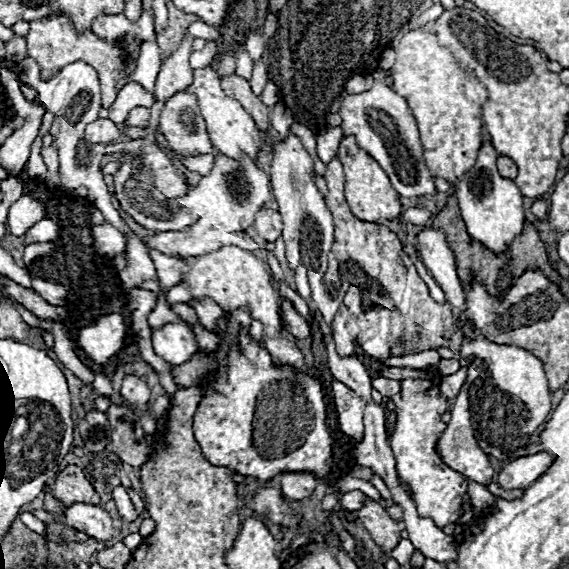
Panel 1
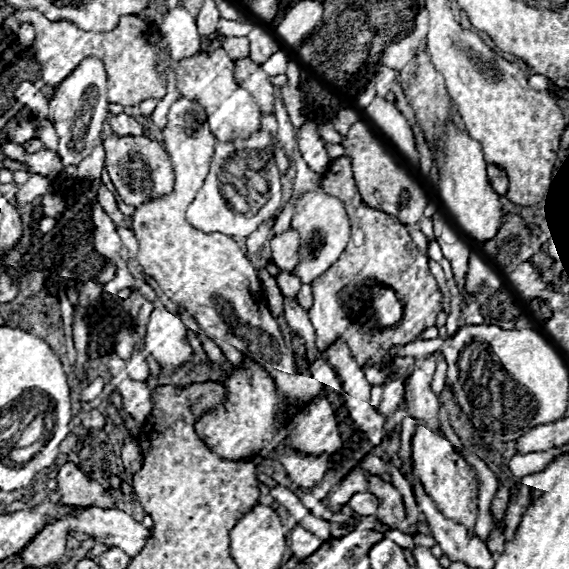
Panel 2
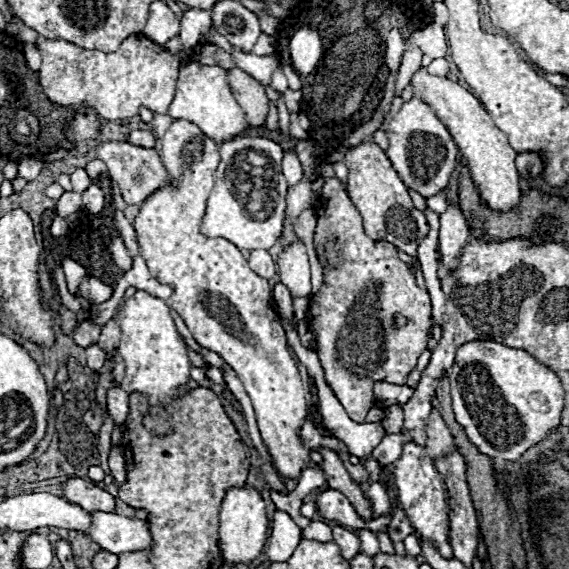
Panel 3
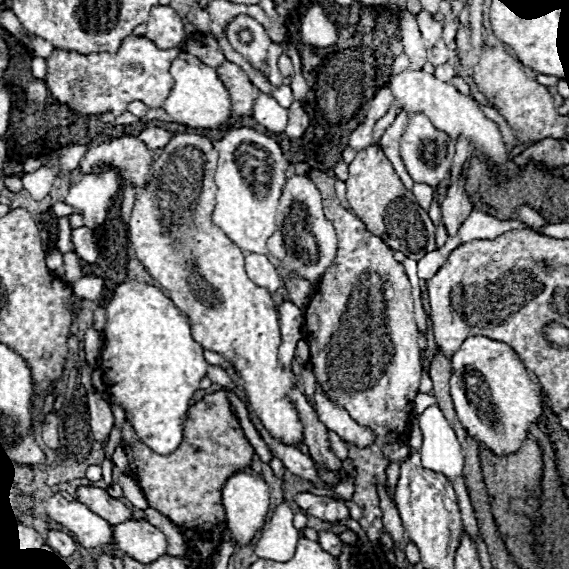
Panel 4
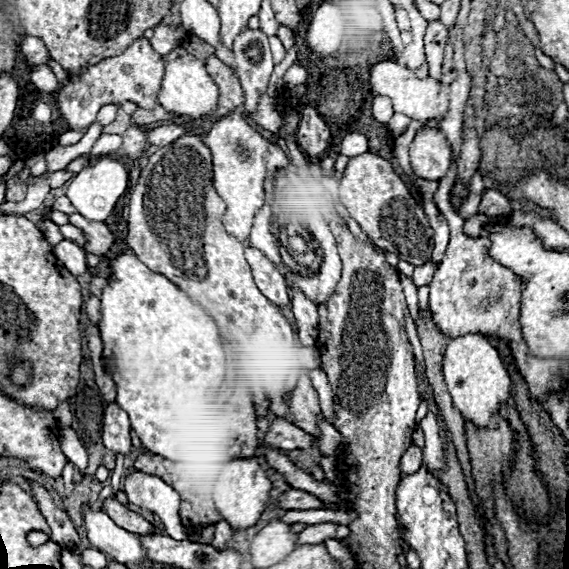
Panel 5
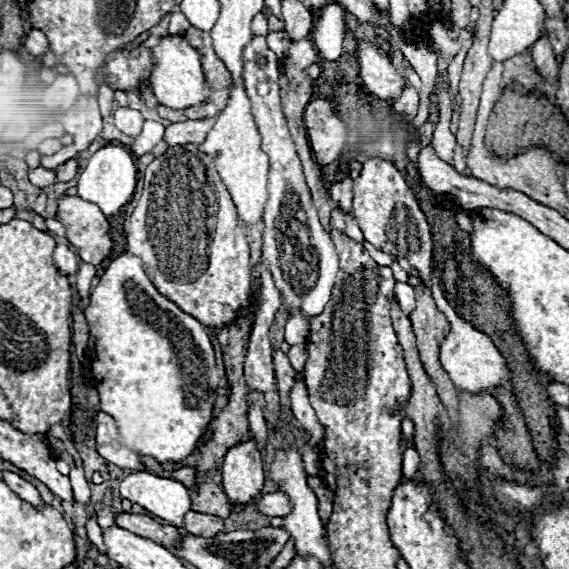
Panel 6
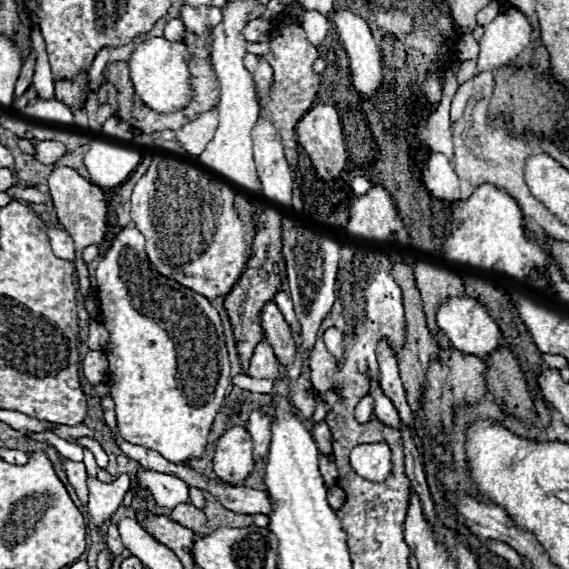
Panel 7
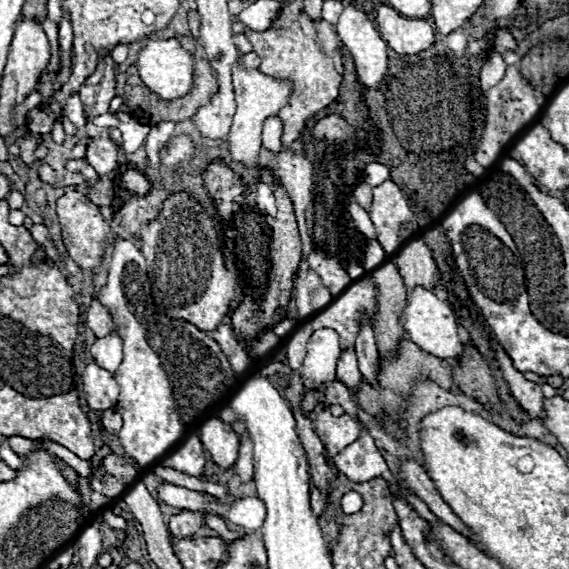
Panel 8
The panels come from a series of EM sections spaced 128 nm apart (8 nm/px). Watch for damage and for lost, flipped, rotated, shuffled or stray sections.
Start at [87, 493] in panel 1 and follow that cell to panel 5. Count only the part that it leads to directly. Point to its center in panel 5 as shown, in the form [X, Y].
[134, 524]

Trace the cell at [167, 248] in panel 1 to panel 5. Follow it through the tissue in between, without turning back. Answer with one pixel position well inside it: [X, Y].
[239, 154]

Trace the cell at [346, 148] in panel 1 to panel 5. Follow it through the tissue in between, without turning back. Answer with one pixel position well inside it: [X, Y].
[376, 198]

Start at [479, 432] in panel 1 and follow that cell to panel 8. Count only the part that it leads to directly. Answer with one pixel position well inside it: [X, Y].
[431, 324]

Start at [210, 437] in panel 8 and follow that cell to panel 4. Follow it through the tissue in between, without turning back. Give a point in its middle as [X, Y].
[246, 498]

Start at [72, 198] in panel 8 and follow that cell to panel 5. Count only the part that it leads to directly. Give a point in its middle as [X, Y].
[98, 237]

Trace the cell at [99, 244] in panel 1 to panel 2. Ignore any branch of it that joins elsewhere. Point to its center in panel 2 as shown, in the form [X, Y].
[129, 239]

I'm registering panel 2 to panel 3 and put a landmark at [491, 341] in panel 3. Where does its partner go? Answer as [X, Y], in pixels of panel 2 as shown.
[491, 324]

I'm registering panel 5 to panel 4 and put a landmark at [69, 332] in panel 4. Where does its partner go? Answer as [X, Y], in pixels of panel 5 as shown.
[78, 323]

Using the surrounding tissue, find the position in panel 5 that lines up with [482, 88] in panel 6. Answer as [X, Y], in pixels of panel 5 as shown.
[489, 79]

